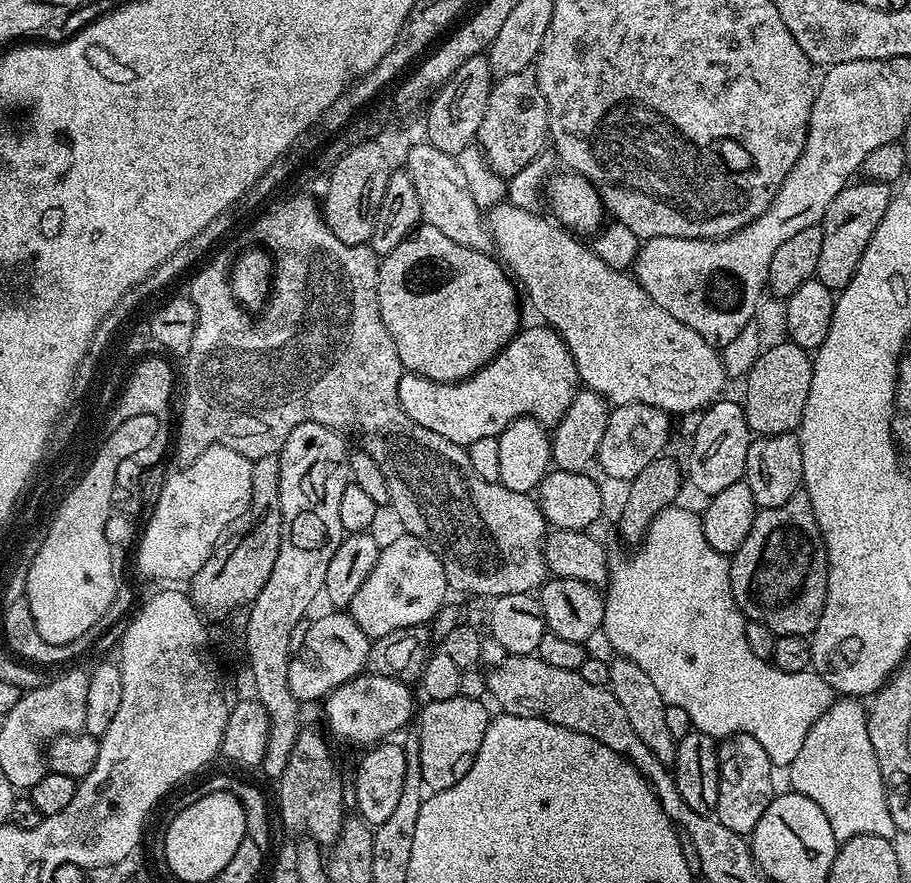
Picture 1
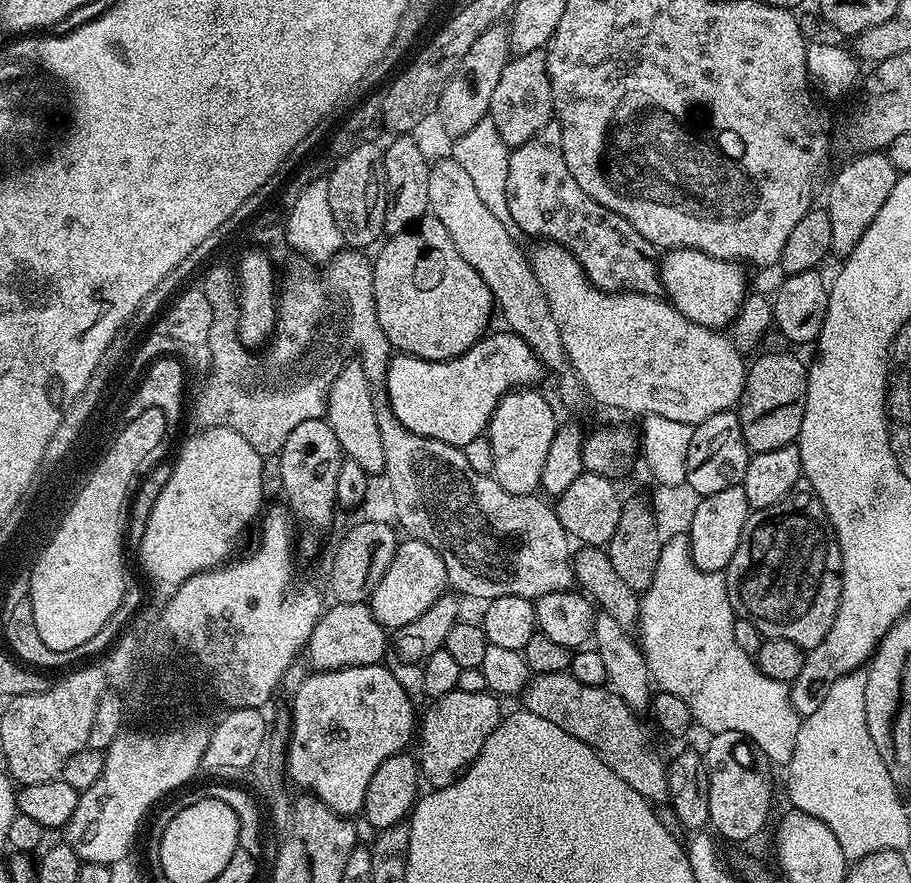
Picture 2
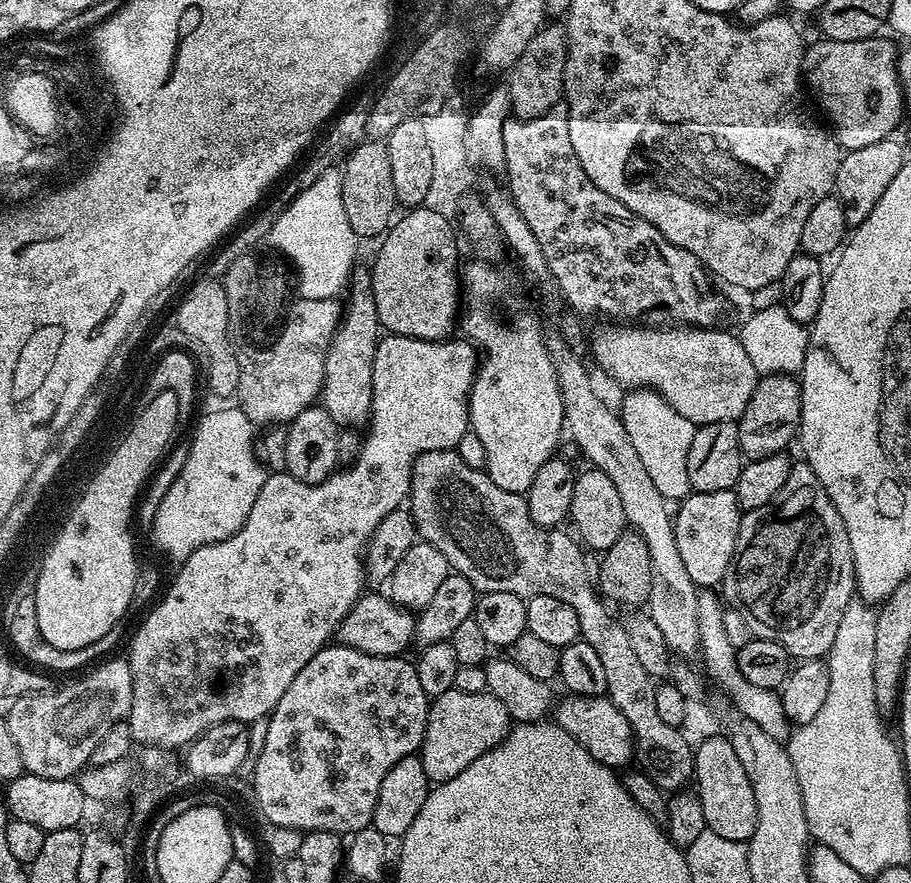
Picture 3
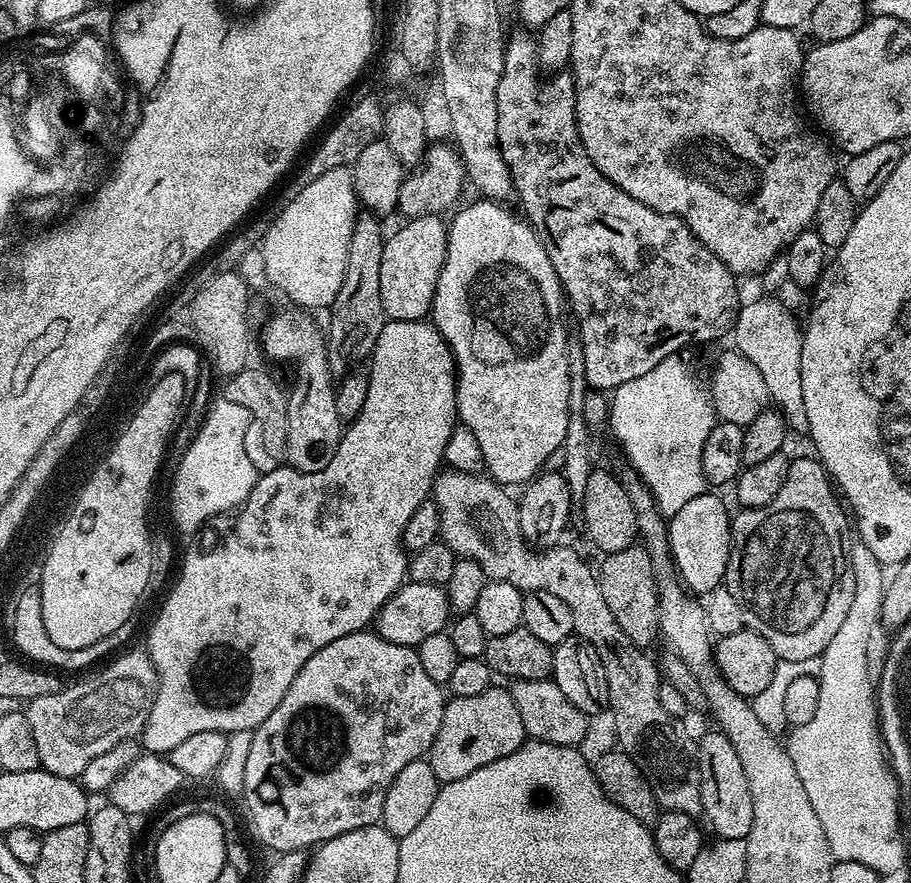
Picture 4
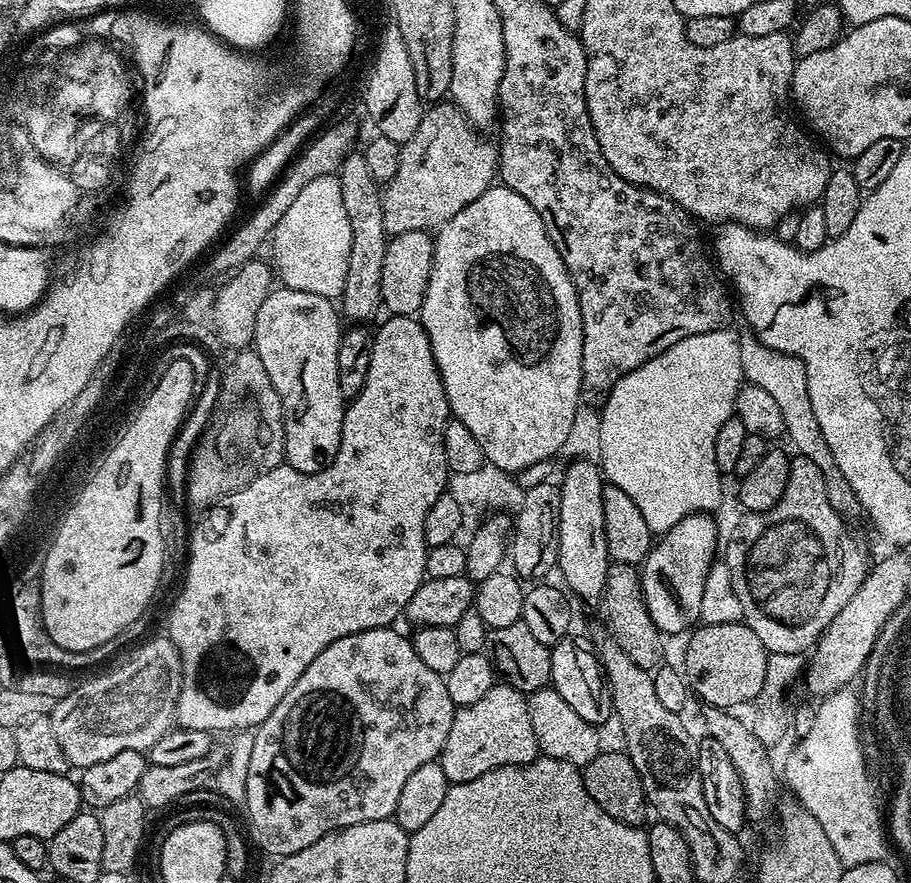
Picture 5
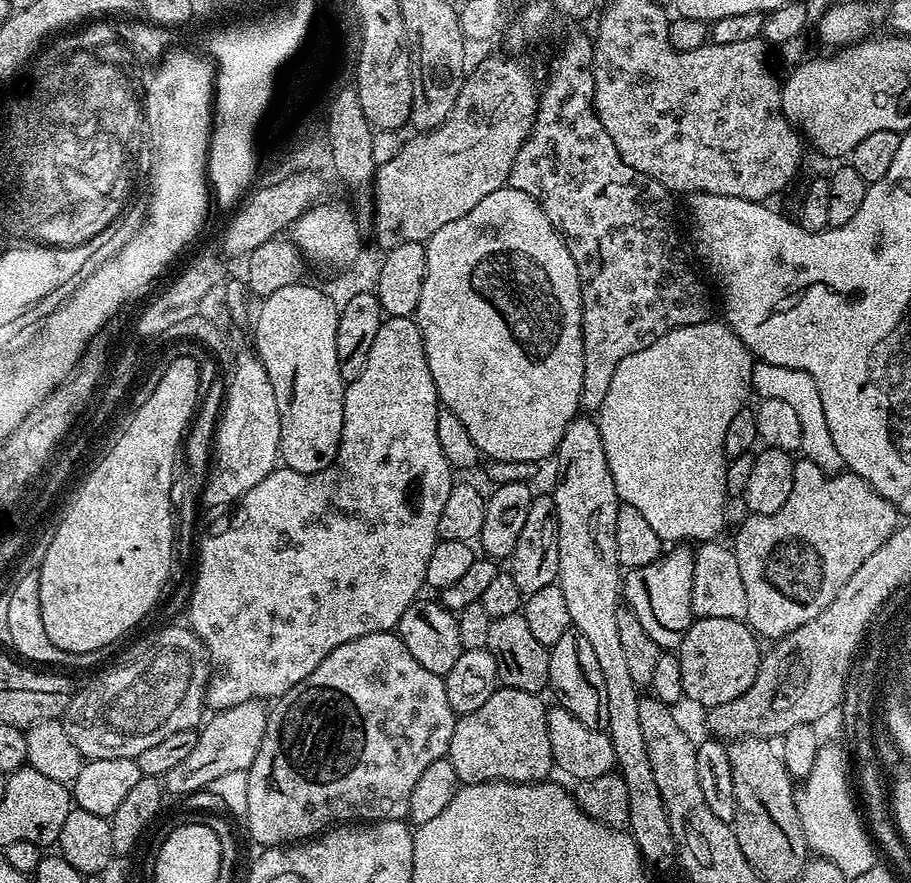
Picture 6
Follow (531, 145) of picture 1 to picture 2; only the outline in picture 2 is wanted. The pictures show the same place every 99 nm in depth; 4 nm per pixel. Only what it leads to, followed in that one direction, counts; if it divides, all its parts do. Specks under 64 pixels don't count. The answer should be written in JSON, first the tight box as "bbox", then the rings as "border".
{"bbox":[488,48,553,149],"border":[[[544,48],[522,52],[509,59],[506,70],[502,70],[502,78],[498,78],[498,87],[494,90],[488,116],[497,127],[502,142],[507,144],[509,149],[522,146],[522,142],[530,142],[530,138],[534,138],[534,134],[538,134],[542,126],[553,123],[548,54]]]}

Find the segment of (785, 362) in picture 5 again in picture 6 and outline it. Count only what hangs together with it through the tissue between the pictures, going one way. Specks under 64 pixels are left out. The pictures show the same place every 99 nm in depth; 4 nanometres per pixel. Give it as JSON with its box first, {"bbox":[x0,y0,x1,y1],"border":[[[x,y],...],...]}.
{"bbox":[751,361,845,476],"border":[[[764,361],[752,367],[751,382],[753,393],[760,398],[779,398],[786,402],[798,414],[798,423],[802,425],[802,442],[800,452],[803,459],[814,462],[828,476],[845,471],[842,454],[838,454],[838,446],[834,446],[834,437],[830,434],[830,425],[826,422],[826,413],[822,408],[822,394],[818,392],[817,383],[810,374],[790,367],[778,367]]]}

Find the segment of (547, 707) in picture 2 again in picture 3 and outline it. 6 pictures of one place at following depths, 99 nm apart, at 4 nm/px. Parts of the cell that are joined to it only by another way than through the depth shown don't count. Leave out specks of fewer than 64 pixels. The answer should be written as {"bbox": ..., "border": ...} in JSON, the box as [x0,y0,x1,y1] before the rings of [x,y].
{"bbox":[554,694,634,769],"border":[[[568,694],[565,697],[565,700],[561,704],[559,701],[554,708],[554,722],[559,728],[566,730],[570,738],[574,738],[594,759],[602,762],[607,768],[627,769],[634,760],[634,745],[630,722],[626,722],[622,710],[618,710],[618,706],[614,706],[614,702],[608,699],[607,695],[574,696]]]}

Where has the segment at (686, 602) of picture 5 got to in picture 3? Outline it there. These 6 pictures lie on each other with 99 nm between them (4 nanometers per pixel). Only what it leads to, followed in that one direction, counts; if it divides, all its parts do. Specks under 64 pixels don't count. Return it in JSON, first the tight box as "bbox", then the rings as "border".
{"bbox":[674,488,742,590],"border":[[[731,488],[726,490],[710,490],[709,492],[692,492],[679,501],[674,512],[676,525],[676,541],[678,542],[678,554],[682,554],[682,563],[686,566],[686,574],[696,583],[697,589],[712,590],[723,585],[724,575],[730,566],[730,558],[734,558],[734,546],[738,542],[738,530],[740,529],[740,517],[742,509],[735,491]]]}

